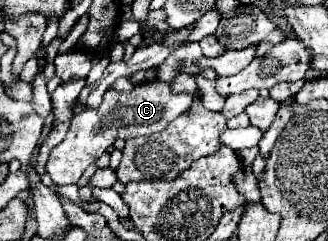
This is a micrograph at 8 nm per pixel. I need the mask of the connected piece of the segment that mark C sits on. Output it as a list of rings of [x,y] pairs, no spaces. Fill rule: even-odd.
[[[152,80],[134,86],[132,92],[116,92],[110,88],[104,94],[98,110],[84,110],[72,118],[66,138],[58,146],[54,146],[48,156],[46,172],[50,174],[54,184],[76,184],[84,170],[92,162],[96,162],[108,150],[108,146],[114,144],[116,138],[126,140],[160,132],[170,120],[186,112],[190,104],[192,104],[190,94],[172,94],[168,90],[168,84],[162,80]]]

